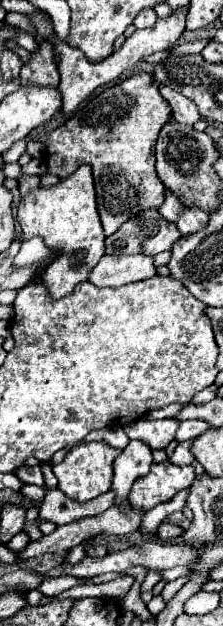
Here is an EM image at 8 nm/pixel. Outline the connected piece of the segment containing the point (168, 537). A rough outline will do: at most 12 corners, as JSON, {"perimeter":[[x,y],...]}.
{"perimeter":[[164,521],[156,535],[172,541],[182,535],[182,527]]}

